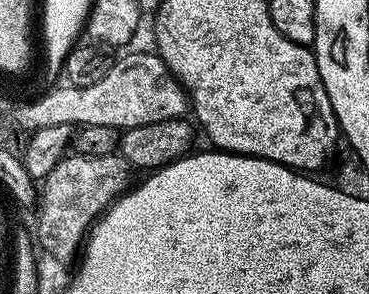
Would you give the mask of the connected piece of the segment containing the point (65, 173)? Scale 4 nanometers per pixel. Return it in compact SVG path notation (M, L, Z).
M116 152L109 156L68 153L55 165L53 172L42 179L38 191L39 219L35 222L36 231L34 230L38 245L57 260L70 263L70 258L74 259L80 253L88 227L99 219L100 214L120 194L127 193L133 182L131 174L133 175L133 167L127 163L122 153Z

